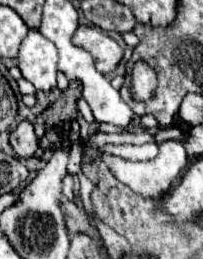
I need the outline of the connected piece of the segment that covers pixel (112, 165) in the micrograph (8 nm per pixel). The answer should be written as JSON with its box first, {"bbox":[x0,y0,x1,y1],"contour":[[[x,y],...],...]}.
{"bbox":[103,140,187,198],"contour":[[[165,140],[159,144],[159,154],[153,160],[145,160],[145,162],[133,162],[133,160],[123,160],[119,156],[113,156],[109,152],[103,152],[103,162],[107,164],[107,168],[111,170],[111,174],[127,184],[133,192],[139,192],[145,198],[157,198],[163,192],[167,192],[171,188],[171,184],[181,176],[181,172],[187,166],[187,152],[183,148],[183,144],[173,142],[173,140]]]}

